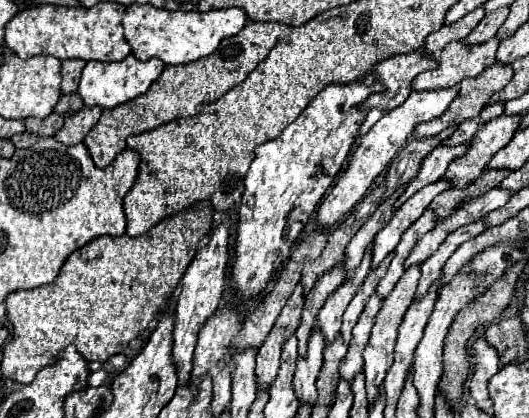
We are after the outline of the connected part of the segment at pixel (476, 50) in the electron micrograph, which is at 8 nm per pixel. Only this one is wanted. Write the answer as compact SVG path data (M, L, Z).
M490 39L482 45L464 45L452 41L438 53L438 67L434 71L424 71L412 81L412 91L430 91L430 89L450 89L464 79L478 77L484 69L496 63L494 55L498 41Z

